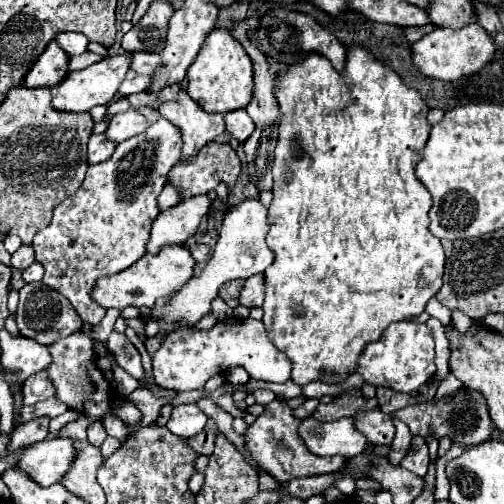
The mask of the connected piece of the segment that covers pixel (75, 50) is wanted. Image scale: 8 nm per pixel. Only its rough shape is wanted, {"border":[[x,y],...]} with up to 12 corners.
{"border":[[60,33],[58,45],[72,57],[86,51],[82,33]]}

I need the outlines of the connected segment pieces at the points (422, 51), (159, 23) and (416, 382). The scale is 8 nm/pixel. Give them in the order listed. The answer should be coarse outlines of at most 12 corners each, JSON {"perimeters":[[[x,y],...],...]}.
{"perimeters":[[[478,25],[434,29],[412,43],[412,65],[456,81],[494,57]],[[152,1],[124,37],[128,53],[160,53],[174,7]],[[392,323],[356,371],[412,393],[436,373],[432,329]]]}

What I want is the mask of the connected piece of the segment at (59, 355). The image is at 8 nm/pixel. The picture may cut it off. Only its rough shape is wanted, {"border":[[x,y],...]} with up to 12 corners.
{"border":[[78,331],[48,345],[46,369],[56,397],[76,413],[142,417],[94,363],[92,341]]}

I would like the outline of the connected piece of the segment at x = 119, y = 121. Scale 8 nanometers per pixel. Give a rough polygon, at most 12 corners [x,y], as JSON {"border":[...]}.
{"border":[[130,107],[112,117],[106,135],[114,143],[146,131],[150,123]]}

